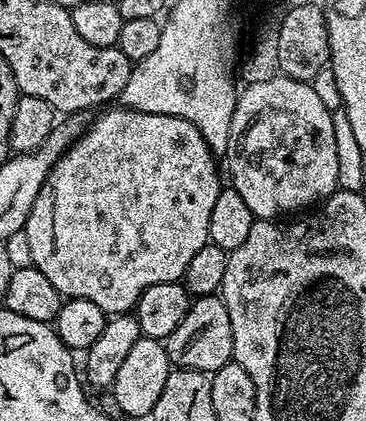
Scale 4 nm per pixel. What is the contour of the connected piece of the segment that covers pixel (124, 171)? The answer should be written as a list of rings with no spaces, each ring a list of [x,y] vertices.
[[[127,109],[115,110],[105,110],[103,112],[105,115],[101,119],[93,118],[88,130],[68,148],[68,151],[54,165],[54,169],[50,169],[42,185],[42,193],[38,193],[38,201],[34,201],[34,209],[30,209],[30,217],[23,229],[26,233],[26,241],[30,241],[32,266],[37,267],[50,280],[50,285],[58,289],[60,296],[94,301],[94,305],[98,305],[98,309],[102,309],[109,317],[131,312],[136,302],[142,297],[142,293],[150,289],[150,285],[162,285],[183,280],[186,265],[190,265],[194,253],[198,253],[198,249],[208,244],[210,213],[214,210],[214,201],[218,201],[218,193],[222,186],[221,172],[220,175],[216,172],[217,156],[212,154],[202,133],[193,123],[182,117],[142,113]]]

